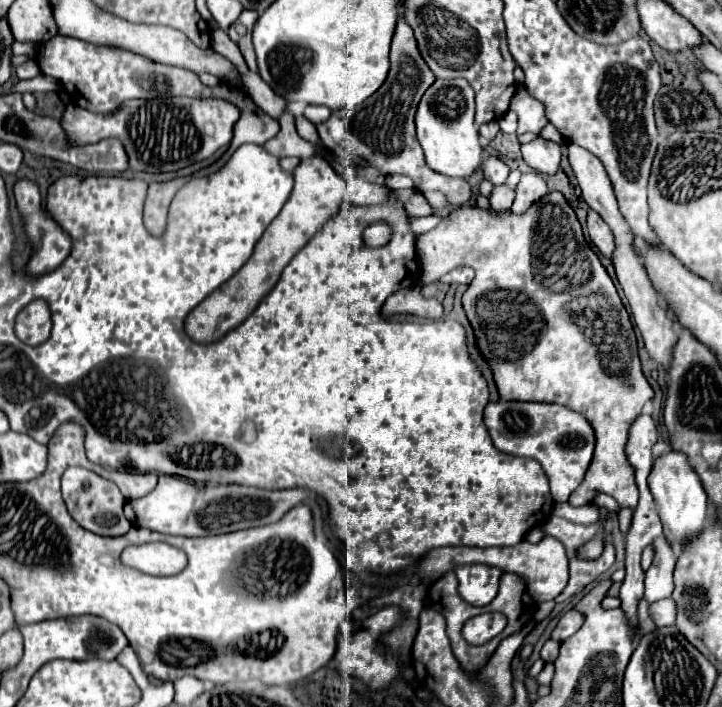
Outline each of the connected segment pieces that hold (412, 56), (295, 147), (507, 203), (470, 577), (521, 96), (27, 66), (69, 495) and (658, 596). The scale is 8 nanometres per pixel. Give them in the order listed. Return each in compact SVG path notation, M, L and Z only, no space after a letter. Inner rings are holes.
M403 11L399 13L399 21L397 21L397 27L393 33L389 59L391 59L389 75L387 75L385 83L369 99L365 99L355 109L345 109L345 111L339 109L325 121L327 123L317 125L317 132L321 137L323 147L327 142L337 142L337 145L343 147L345 151L355 151L357 157L361 157L367 165L371 165L369 166L369 181L371 183L383 185L385 183L384 175L399 173L399 175L411 177L415 183L415 189L421 193L441 191L447 197L449 205L453 205L453 207L467 205L473 195L469 183L465 179L447 177L443 173L433 171L425 163L421 145L417 143L417 137L415 137L415 123L413 123L415 109L417 109L417 103L419 103L423 91L435 81L435 75L423 61L423 57L417 49L413 29L407 23ZM381 177L383 177L383 183L381 183Z
M285 111L279 117L279 125L281 125L279 135L263 145L271 155L277 155L277 157L303 157L303 159L315 155L315 145L305 141L303 137L299 137L299 133L295 131L293 115L289 111Z
M507 185L493 187L493 191L489 195L489 203L493 209L509 209L513 203L513 189Z
M469 565L457 567L455 575L459 579L458 591L461 599L471 603L473 607L485 607L495 599L501 569L487 565Z
M519 87L517 93L511 99L511 111L515 111L519 115L519 127L517 127L517 135L521 133L539 133L545 125L545 109L541 107L541 103L537 103L537 99L529 97L525 87Z
M27 61L27 63L23 63L21 67L17 67L15 71L17 71L19 79L31 79L31 77L37 77L37 75L41 73L41 69L37 67L35 61Z
M69 467L61 479L63 499L67 503L69 515L87 531L99 533L103 537L119 537L131 529L131 523L123 515L123 495L115 483L95 475L93 471L81 467Z
M663 537L653 541L653 545L655 545L655 559L645 575L645 599L647 599L647 603L655 603L655 601L671 597L673 571L675 571L675 563L677 563L673 549L669 547L669 543L665 543Z

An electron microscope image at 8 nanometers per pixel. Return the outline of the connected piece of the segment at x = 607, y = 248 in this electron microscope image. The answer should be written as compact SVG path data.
M589 211L589 215L587 215L587 231L589 231L593 245L599 249L599 253L603 253L609 261L613 261L615 237L613 237L609 225L595 211Z

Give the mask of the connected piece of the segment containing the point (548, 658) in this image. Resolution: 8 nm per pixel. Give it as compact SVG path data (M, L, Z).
M549 639L540 651L541 659L545 662L554 663L559 655L560 644L552 639Z

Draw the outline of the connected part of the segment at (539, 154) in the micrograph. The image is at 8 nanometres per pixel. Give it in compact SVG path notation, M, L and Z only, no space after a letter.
M535 137L533 141L521 145L521 155L531 169L553 175L559 169L561 147L543 137Z

